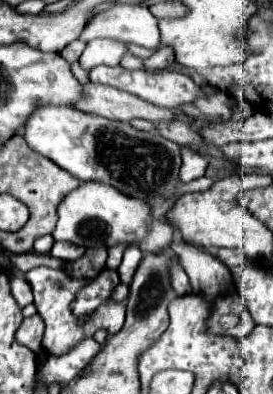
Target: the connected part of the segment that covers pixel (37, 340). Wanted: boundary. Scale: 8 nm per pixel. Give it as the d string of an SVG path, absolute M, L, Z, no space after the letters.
M34 314L32 318L24 318L22 326L16 332L18 342L26 342L28 348L34 348L34 352L42 350L42 334L44 334L44 320Z

